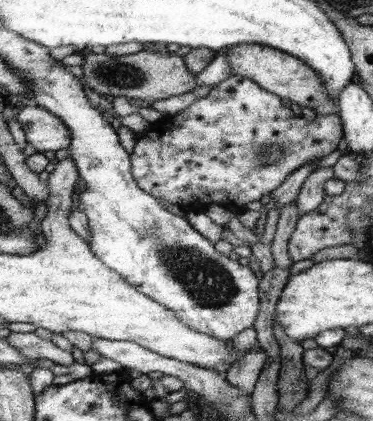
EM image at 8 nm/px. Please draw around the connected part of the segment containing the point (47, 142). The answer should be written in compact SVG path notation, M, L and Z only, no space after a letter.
M30 101L21 103L21 110L16 119L21 123L27 143L38 152L58 151L71 145L71 130L48 108Z

